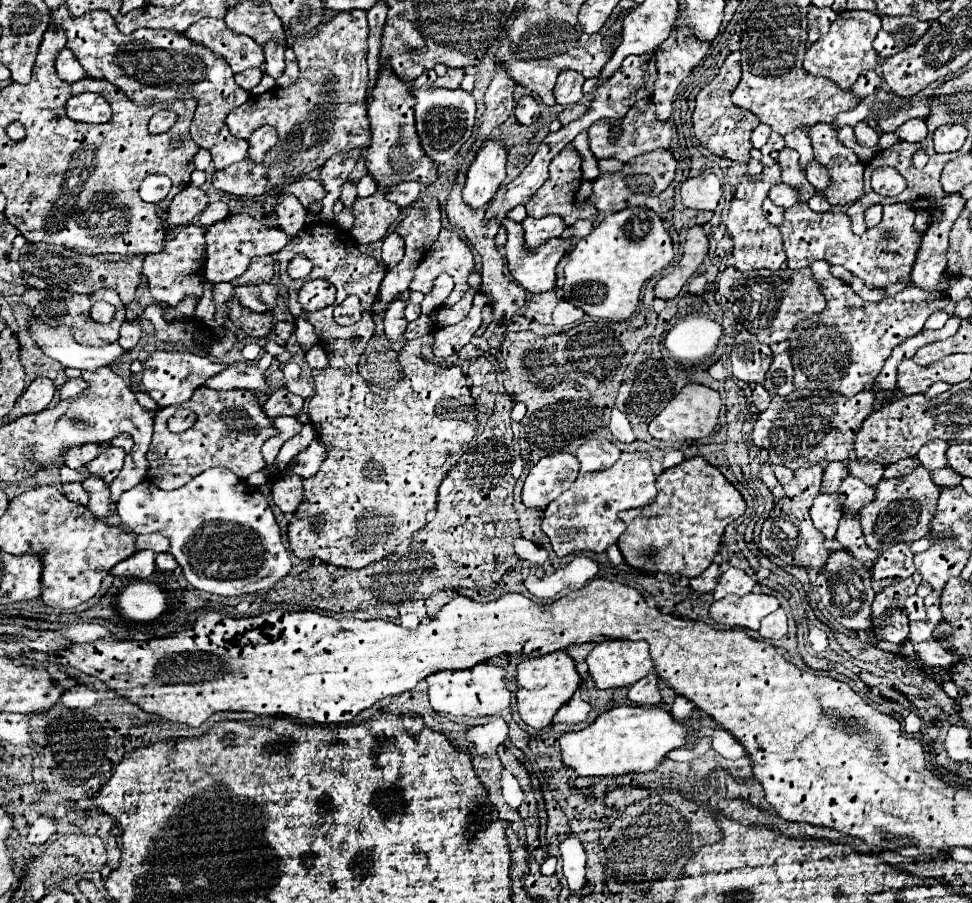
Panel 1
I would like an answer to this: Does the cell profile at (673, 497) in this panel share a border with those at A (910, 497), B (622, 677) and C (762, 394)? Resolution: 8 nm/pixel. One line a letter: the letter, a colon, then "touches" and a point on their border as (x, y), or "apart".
A: apart
B: apart
C: apart

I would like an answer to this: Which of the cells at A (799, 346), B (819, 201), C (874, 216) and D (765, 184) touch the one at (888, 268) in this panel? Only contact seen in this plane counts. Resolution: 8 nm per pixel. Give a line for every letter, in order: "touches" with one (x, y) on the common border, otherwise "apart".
A: touches (822, 259)
B: touches (816, 211)
C: touches (881, 218)
D: touches (783, 246)

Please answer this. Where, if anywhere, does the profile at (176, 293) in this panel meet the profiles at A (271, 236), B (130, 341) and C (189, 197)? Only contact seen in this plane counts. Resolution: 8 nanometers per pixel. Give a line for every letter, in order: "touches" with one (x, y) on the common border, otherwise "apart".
A: touches (205, 242)
B: apart
C: touches (182, 224)

